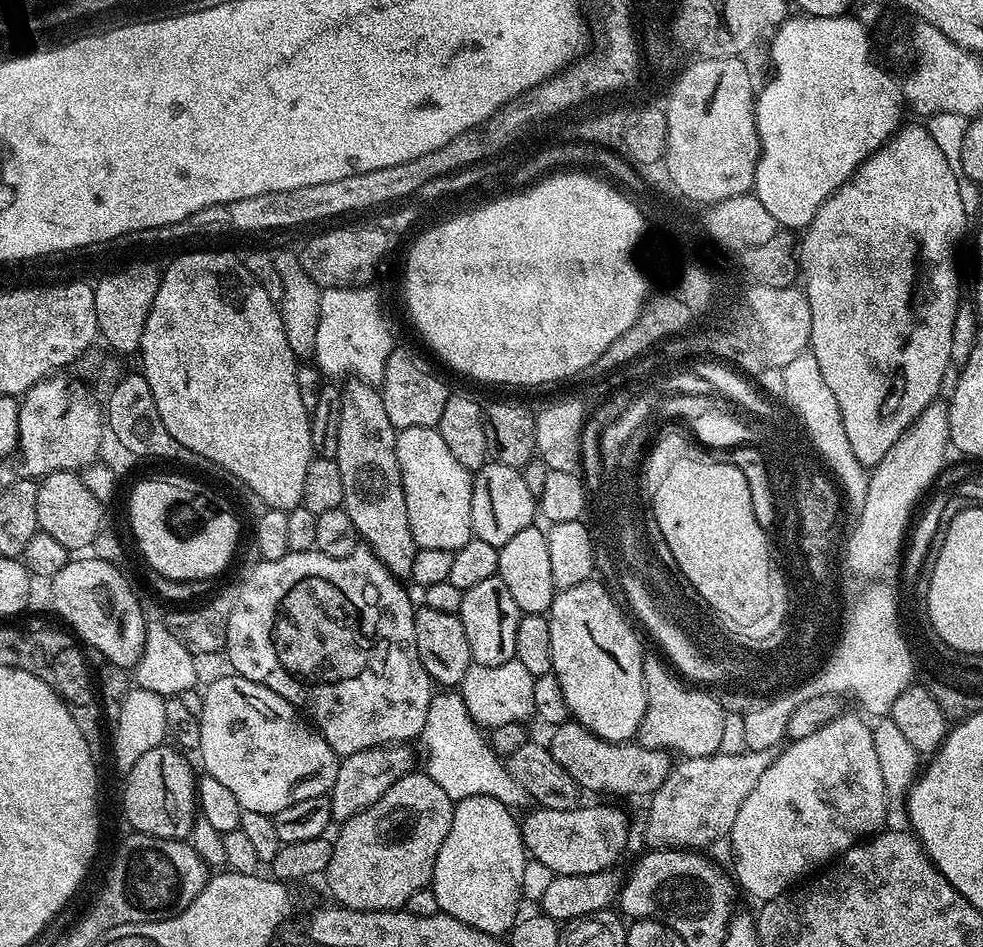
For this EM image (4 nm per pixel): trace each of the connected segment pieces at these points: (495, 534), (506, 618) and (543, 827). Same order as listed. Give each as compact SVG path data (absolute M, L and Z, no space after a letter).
M489 462L481 466L472 478L472 497L470 498L470 522L472 535L490 546L501 548L514 534L533 527L538 516L538 498L530 494L523 471Z
M499 574L478 582L478 586L470 586L464 592L458 615L462 630L466 630L466 642L470 642L473 664L502 666L502 662L515 660L514 641L522 613Z
M588 804L567 808L566 810L554 810L553 808L533 807L533 812L528 817L523 817L520 825L520 833L524 835L524 847L527 855L532 856L544 868L549 868L549 873L558 876L570 874L594 874L606 872L613 867L612 864L624 852L628 844L628 816L620 808L611 808L608 804Z

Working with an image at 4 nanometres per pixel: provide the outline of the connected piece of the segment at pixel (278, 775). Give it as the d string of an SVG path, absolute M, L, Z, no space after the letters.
M235 674L227 675L218 677L208 689L203 689L202 692L204 705L199 714L200 746L198 755L200 755L201 762L204 763L203 771L209 776L218 778L218 782L222 782L222 786L228 787L230 794L234 794L234 798L238 798L243 811L257 812L270 817L275 816L278 810L286 810L286 806L294 806L294 802L302 802L305 798L328 796L334 786L334 778L338 778L338 766L341 762L341 757L337 756L336 751L324 741L319 731L297 709L293 708L290 702L286 702L278 694L274 694L274 690L270 690L258 682L250 682L246 678Z

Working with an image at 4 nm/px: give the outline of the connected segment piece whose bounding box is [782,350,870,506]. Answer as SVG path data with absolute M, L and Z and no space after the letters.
M810 350L798 354L798 358L794 358L794 362L790 362L782 370L782 376L784 376L784 396L788 399L787 407L795 413L800 424L806 429L815 455L828 463L827 471L838 481L846 500L848 495L849 502L854 506L863 505L866 502L870 472L862 462L858 462L858 458L854 458L850 438L846 438L846 430L842 426L838 402L834 402L830 386L826 386L826 381L822 379L822 370L818 370L818 358L814 358Z

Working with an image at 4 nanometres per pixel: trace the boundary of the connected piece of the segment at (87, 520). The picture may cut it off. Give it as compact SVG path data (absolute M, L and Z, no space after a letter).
M75 471L54 472L39 478L36 489L39 531L62 542L69 553L79 553L79 548L91 549L102 534L100 523L104 520L105 505L84 485L83 479Z

